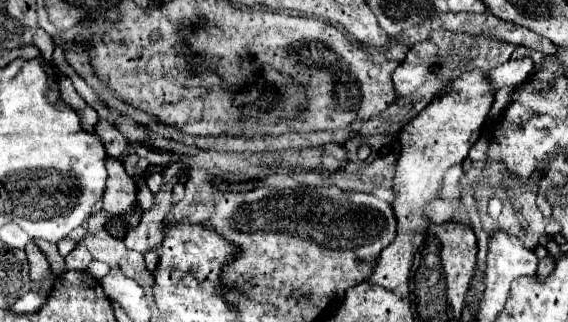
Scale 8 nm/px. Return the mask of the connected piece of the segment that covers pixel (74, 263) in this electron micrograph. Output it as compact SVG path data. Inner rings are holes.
M77 246L69 256L65 256L67 270L85 270L87 264L91 262L91 254L85 246Z

